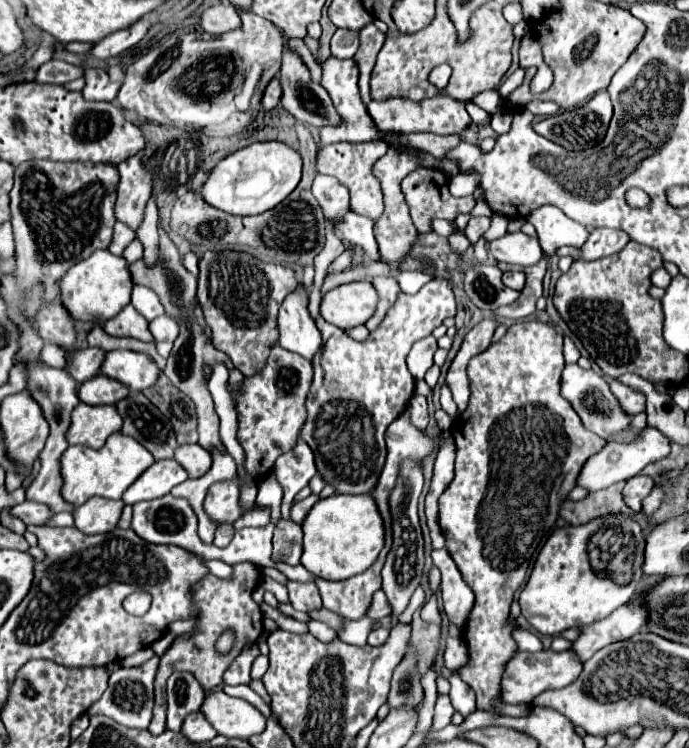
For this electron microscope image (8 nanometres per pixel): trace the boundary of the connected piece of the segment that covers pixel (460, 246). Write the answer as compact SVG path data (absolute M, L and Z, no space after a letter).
M456 230L454 234L450 234L450 236L448 236L448 242L450 242L452 250L456 250L456 252L464 252L464 250L470 246L470 242L466 240L466 236L464 236L464 234L460 234L458 230Z

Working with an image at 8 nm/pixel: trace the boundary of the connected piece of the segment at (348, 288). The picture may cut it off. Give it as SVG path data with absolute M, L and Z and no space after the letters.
M350 282L342 284L324 294L320 304L320 314L326 322L350 330L354 326L366 324L378 306L378 292L372 282Z

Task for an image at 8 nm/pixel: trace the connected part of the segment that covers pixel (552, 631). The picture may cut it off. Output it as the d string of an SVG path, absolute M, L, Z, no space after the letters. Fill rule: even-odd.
M618 512L598 516L580 526L556 528L542 546L520 594L524 618L534 630L550 636L606 618L636 592L642 580L644 544L640 524ZM592 560L596 564L592 564Z

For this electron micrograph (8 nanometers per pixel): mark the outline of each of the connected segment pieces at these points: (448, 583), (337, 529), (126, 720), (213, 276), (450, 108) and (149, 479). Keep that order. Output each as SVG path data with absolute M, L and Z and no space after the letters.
M434 550L432 560L442 572L444 612L450 618L450 622L458 626L458 630L464 630L470 610L474 606L474 592L470 590L470 586L466 586L466 582L462 582L460 570L456 568L448 550Z
M334 494L318 500L308 512L304 524L302 564L308 572L326 580L348 580L370 568L384 548L384 520L370 494L342 496Z
M154 656L152 660L144 662L136 668L120 668L108 678L108 688L102 694L102 698L88 710L88 714L104 714L108 718L114 718L118 724L128 728L146 730L152 720L152 708L154 708L154 676L158 670L160 656Z
M208 250L202 254L198 268L198 302L204 320L212 330L212 346L226 352L232 358L232 364L246 378L258 374L266 366L264 352L274 346L274 326L282 298L298 286L294 270L234 250Z
M432 96L422 102L414 102L410 98L386 98L372 100L368 106L368 114L374 118L380 130L394 132L436 132L436 134L460 134L468 124L470 116L464 108L464 102L458 102L450 96Z
M158 460L126 490L124 504L136 504L142 500L156 500L166 496L176 484L188 480L188 472L176 460Z

